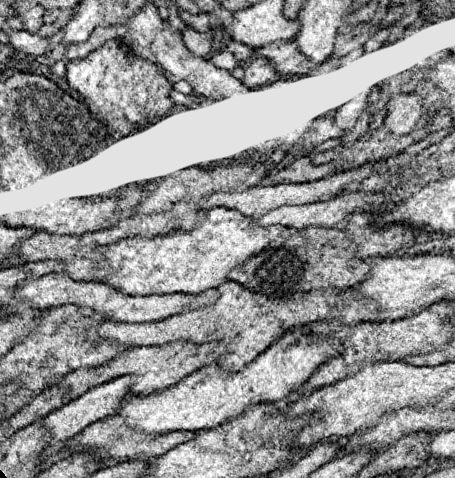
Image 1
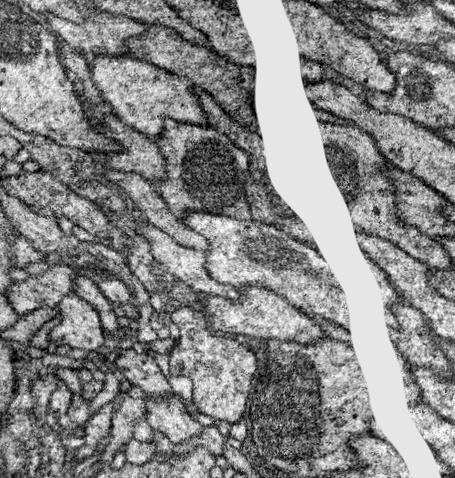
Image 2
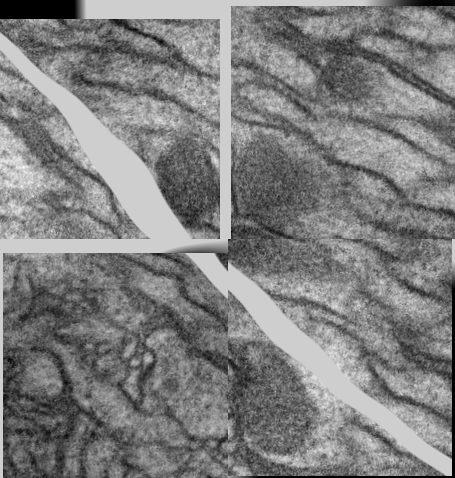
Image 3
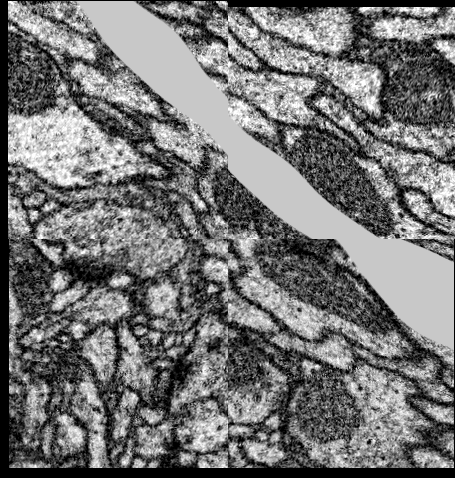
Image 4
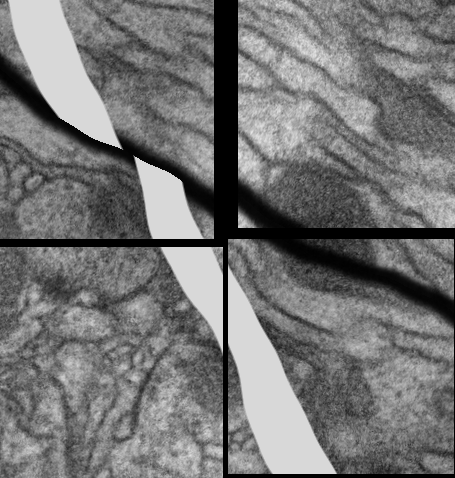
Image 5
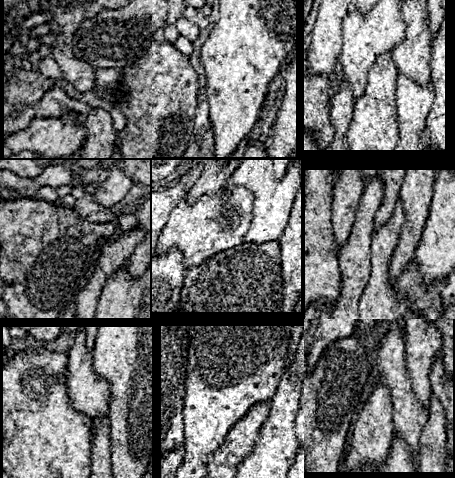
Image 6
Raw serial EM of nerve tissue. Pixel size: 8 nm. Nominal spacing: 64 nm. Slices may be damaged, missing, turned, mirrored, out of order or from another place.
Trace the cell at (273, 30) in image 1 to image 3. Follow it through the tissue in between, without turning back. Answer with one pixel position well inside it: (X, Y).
(42, 375)

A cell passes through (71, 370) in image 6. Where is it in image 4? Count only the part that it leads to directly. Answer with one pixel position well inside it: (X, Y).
(336, 351)

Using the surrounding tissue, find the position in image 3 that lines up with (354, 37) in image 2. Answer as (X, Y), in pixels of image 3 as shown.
(273, 34)

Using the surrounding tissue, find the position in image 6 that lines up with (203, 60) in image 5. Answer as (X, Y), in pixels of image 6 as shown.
(365, 175)

